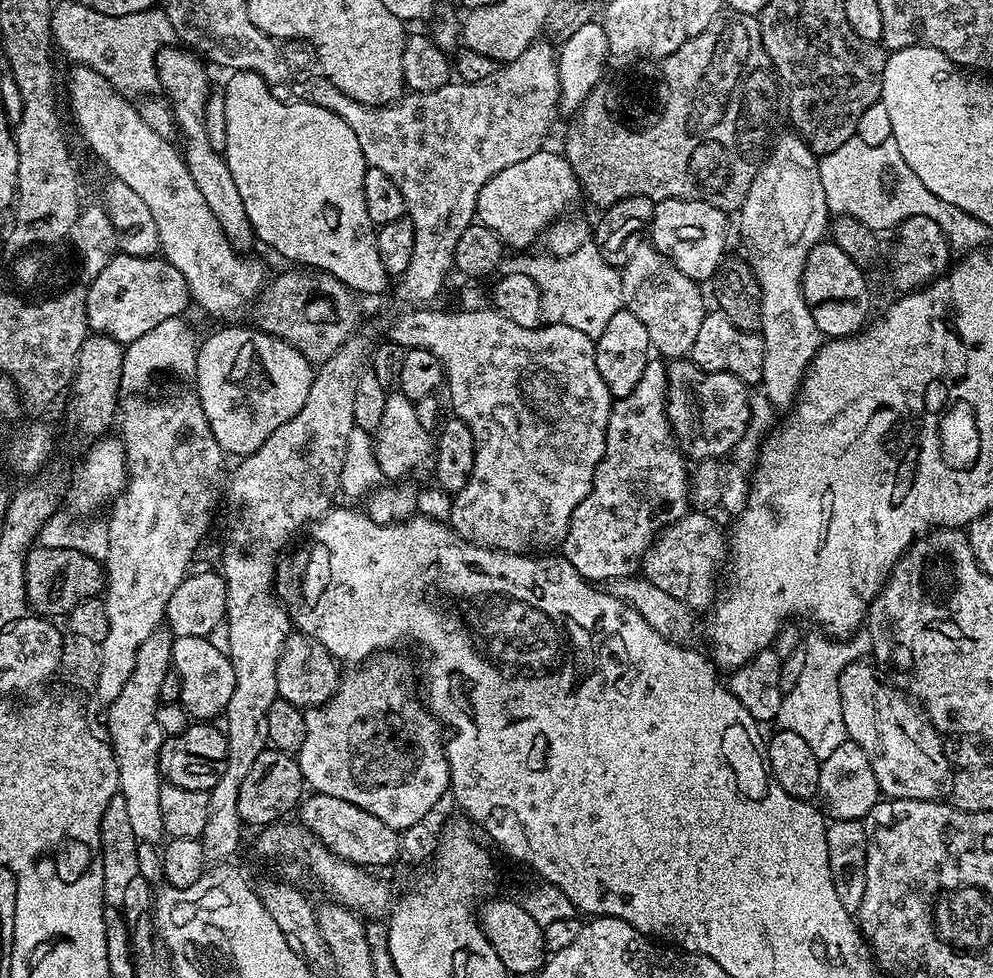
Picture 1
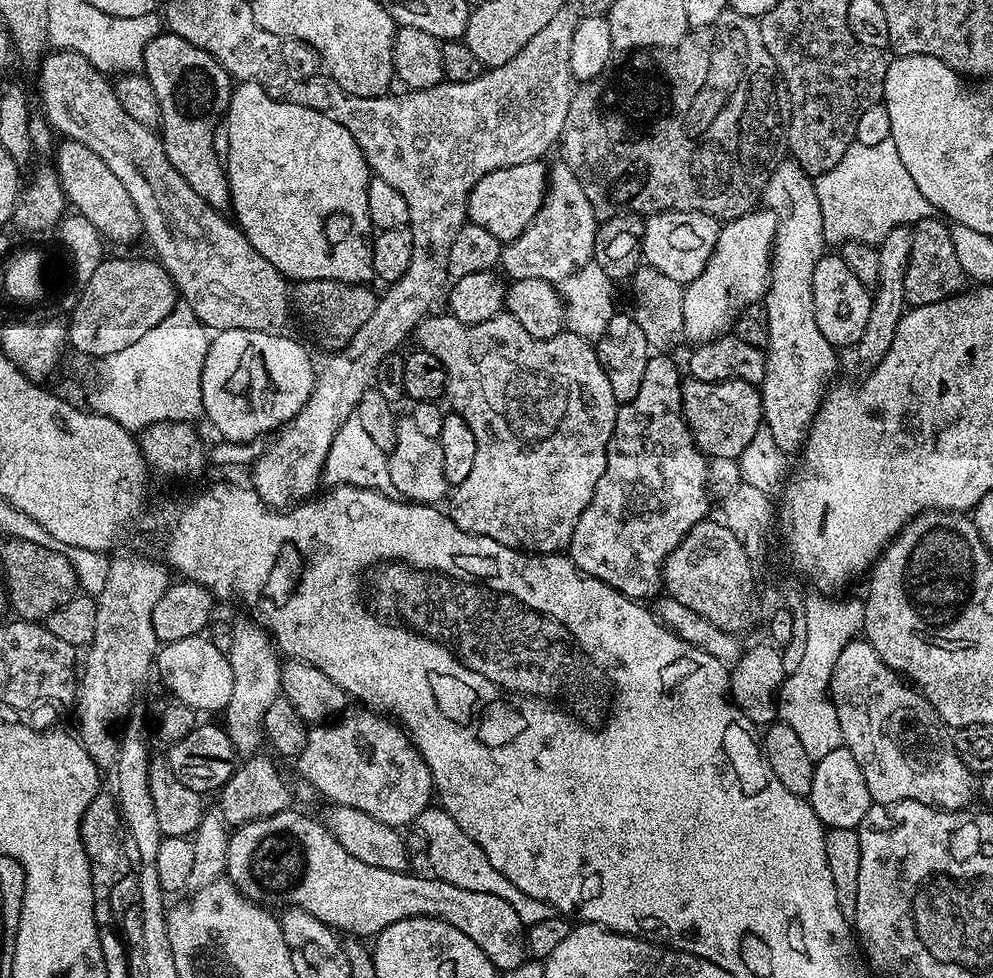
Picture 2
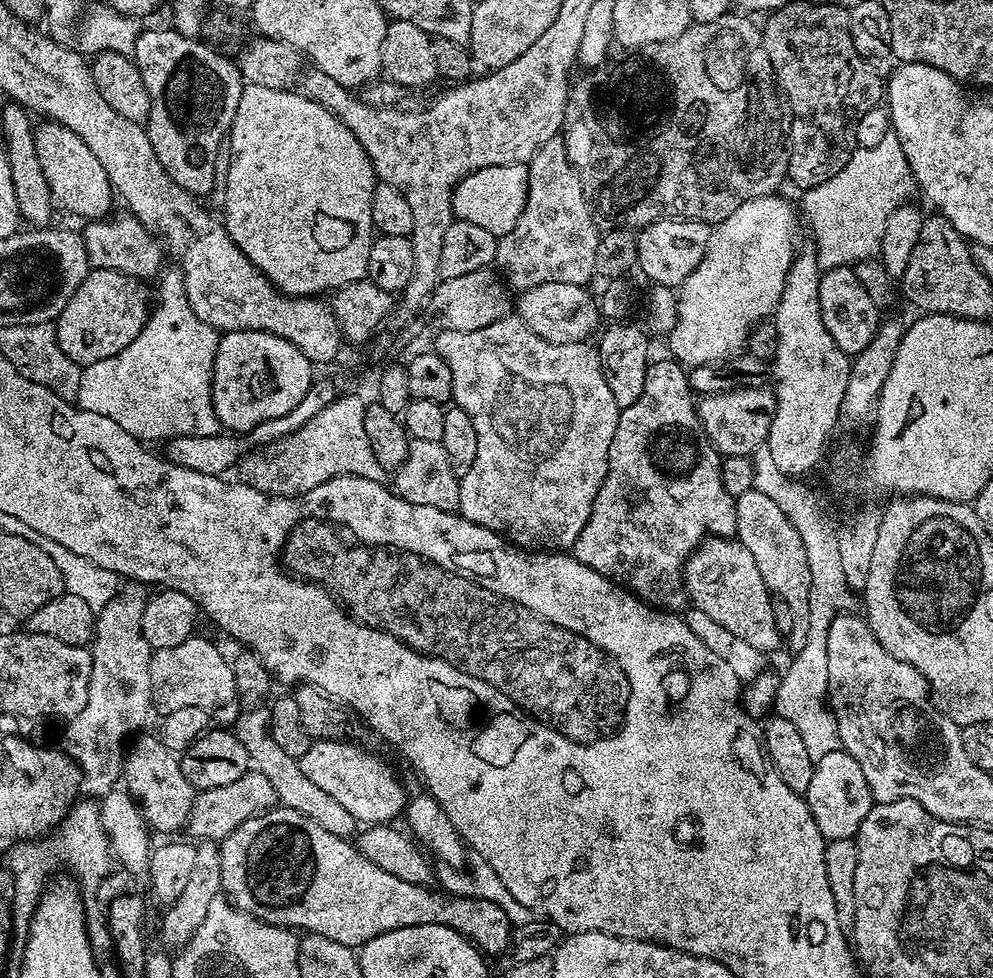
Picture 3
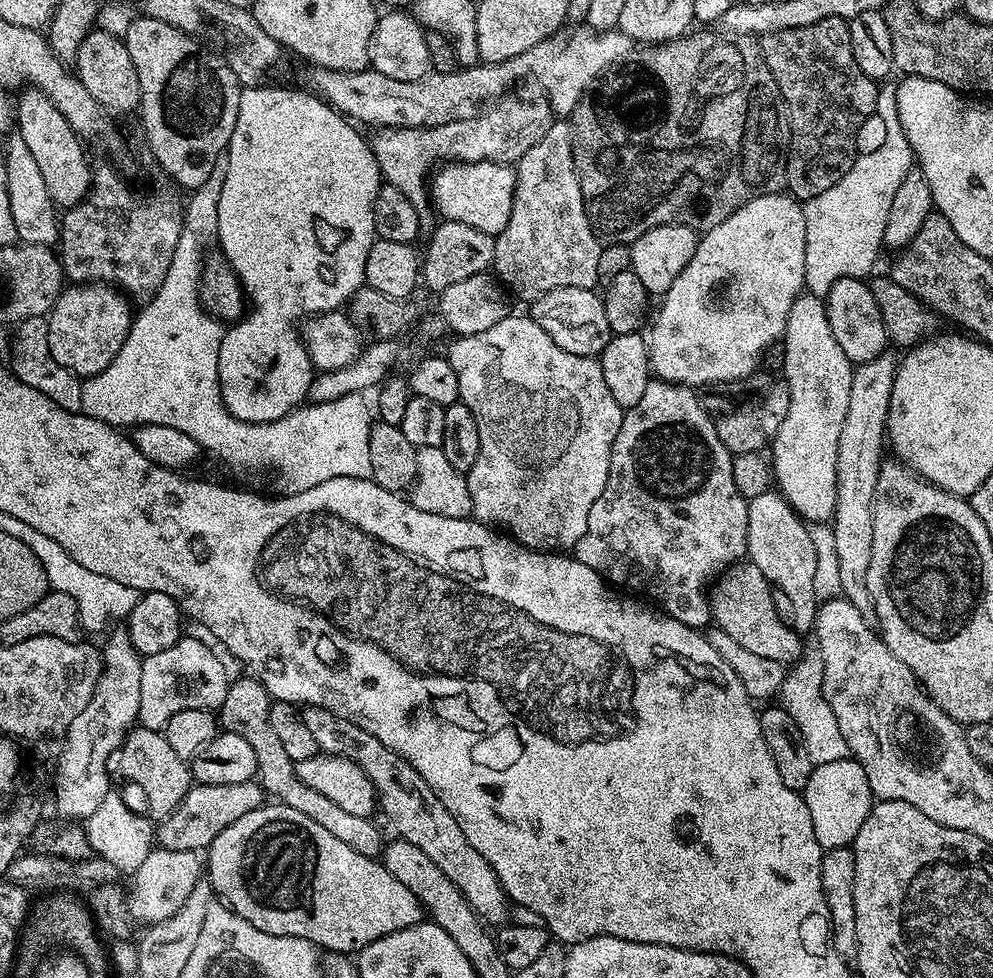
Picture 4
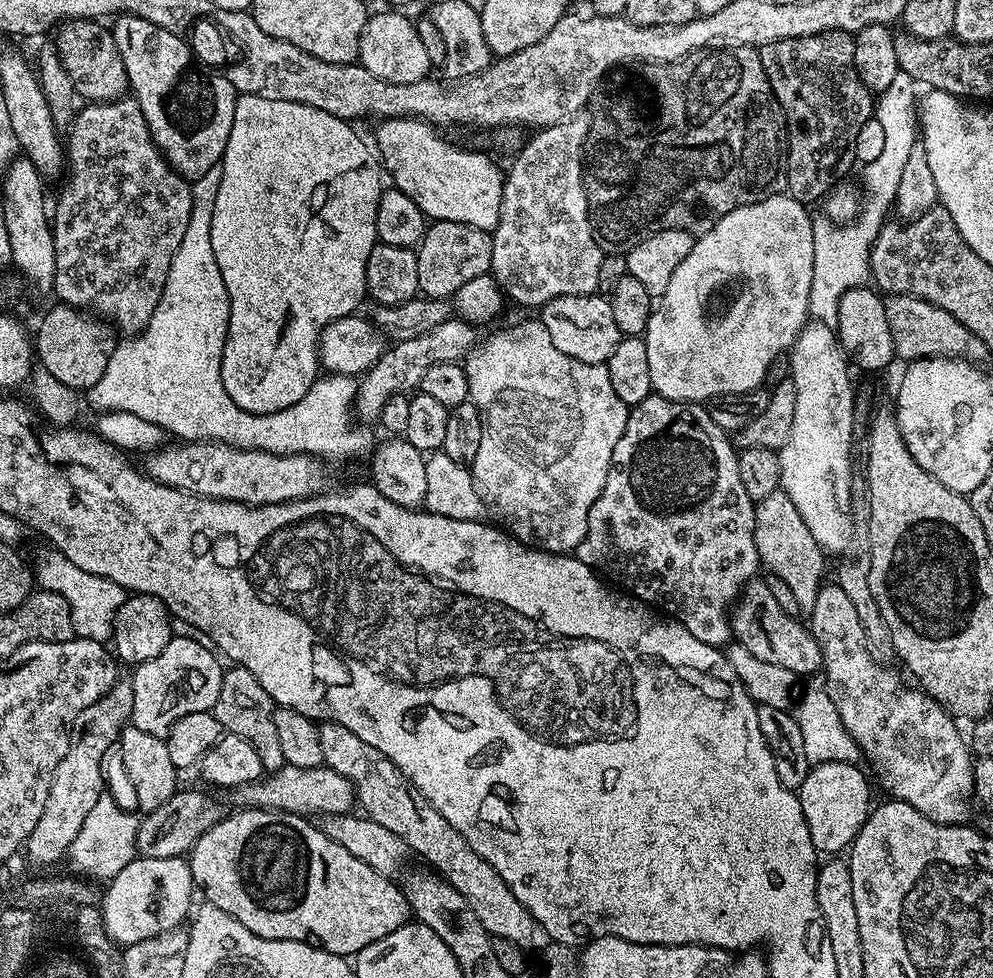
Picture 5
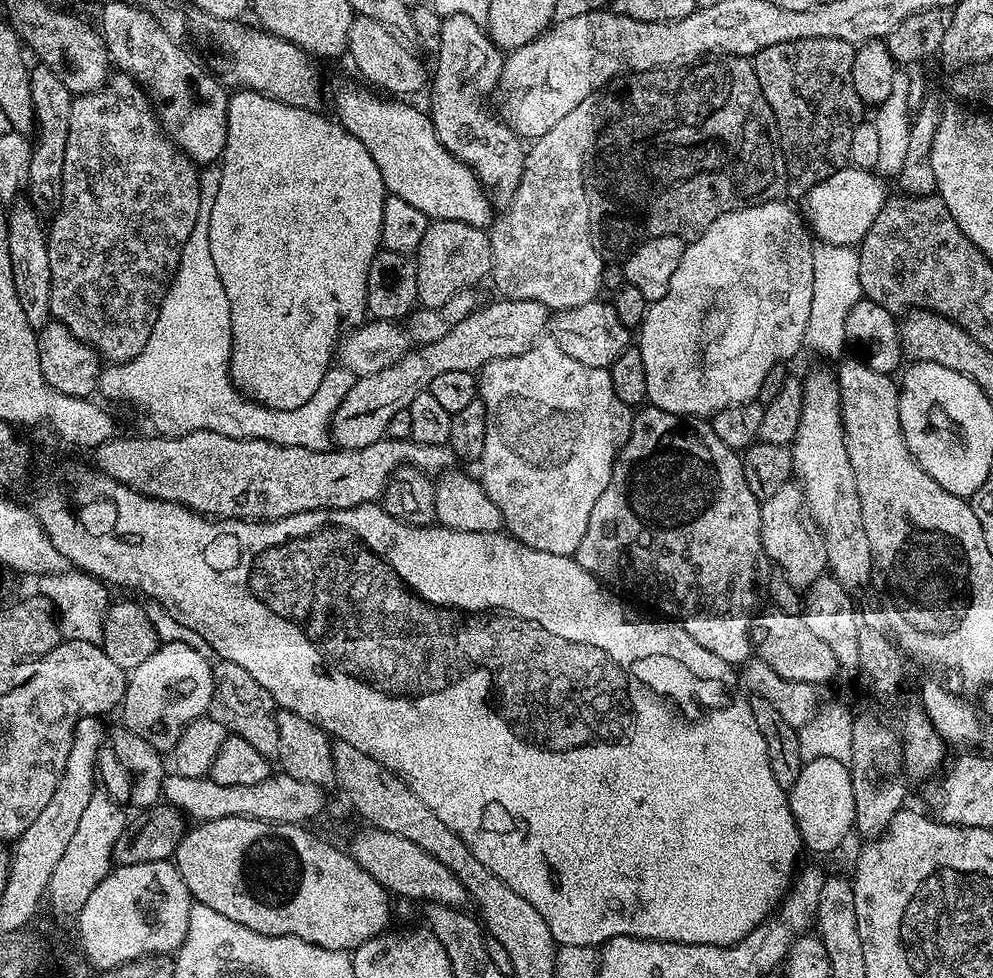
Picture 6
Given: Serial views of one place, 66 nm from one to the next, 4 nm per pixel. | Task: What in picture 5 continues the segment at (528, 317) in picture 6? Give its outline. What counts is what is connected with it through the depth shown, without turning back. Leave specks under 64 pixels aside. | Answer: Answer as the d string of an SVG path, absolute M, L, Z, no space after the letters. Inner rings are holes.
M449 318L442 326L436 326L434 330L430 330L430 334L422 334L419 338L395 341L380 355L376 365L369 372L364 373L362 379L357 383L355 415L359 419L361 416L364 420L379 421L382 410L392 401L392 397L419 389L422 374L426 374L426 370L430 370L430 366L442 362L455 364L463 361L464 357L478 343L475 330L477 329L467 320Z

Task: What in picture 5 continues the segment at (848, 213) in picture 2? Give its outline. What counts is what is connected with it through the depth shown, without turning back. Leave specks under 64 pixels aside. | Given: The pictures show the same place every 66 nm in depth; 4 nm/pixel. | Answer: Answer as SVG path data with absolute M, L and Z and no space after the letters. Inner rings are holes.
M899 72L894 74L894 78L890 82L890 86L886 86L884 92L879 93L878 104L884 108L888 108L888 116L886 115L886 147L882 150L882 154L878 154L878 158L874 158L874 162L863 165L864 171L864 190L862 188L862 203L859 205L859 212L851 223L833 223L827 215L820 214L813 219L814 234L814 276L810 278L810 306L808 311L813 321L835 325L838 318L838 302L842 302L842 294L846 294L846 290L851 288L859 288L869 279L870 254L874 242L878 238L880 229L886 223L884 215L890 212L895 205L896 195L898 194L898 181L902 175L902 169L906 163L906 158L910 158L910 150L914 150L914 146L918 143L918 114L915 108L918 104L918 85L914 78L910 78L910 74Z

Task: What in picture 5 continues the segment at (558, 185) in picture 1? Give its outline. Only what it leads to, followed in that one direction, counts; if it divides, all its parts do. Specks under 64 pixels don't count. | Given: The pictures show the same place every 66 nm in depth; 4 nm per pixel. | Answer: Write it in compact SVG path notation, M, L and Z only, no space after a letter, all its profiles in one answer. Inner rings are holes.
M395 116L375 126L375 147L382 157L383 171L392 175L391 183L402 190L402 194L415 198L429 221L462 222L486 233L498 226L505 173L484 153L455 148L450 141L443 140L427 120L411 116Z

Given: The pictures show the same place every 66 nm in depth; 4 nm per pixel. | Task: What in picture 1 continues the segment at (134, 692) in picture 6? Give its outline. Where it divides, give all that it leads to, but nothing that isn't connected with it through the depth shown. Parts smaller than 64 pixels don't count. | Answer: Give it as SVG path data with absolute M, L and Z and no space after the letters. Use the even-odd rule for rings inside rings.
M178 636L172 642L172 668L177 678L180 679L180 698L179 703L189 717L196 722L212 722L217 718L216 715L223 713L230 702L230 694L234 694L234 666L228 658L227 651L220 648L207 636Z

